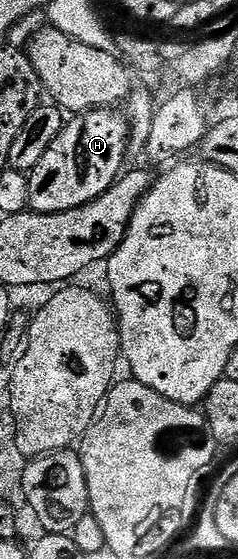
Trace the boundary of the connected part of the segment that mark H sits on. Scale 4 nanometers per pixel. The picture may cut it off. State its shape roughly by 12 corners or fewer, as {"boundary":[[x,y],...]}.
{"boundary":[[119,108],[77,113],[28,174],[33,213],[105,193],[125,168]]}

